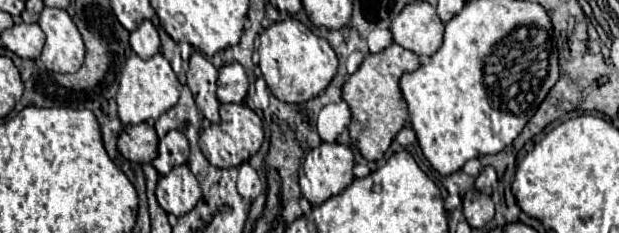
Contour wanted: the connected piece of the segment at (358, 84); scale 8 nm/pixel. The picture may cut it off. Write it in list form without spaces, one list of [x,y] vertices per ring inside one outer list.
[[[391,44],[383,52],[369,54],[363,60],[361,68],[345,82],[343,100],[349,104],[353,114],[349,124],[349,136],[365,160],[371,162],[381,160],[387,148],[391,146],[395,134],[405,126],[409,112],[407,112],[407,102],[399,88],[399,80],[405,72],[415,72],[417,68],[419,68],[419,60],[413,52],[401,48],[399,44]]]

